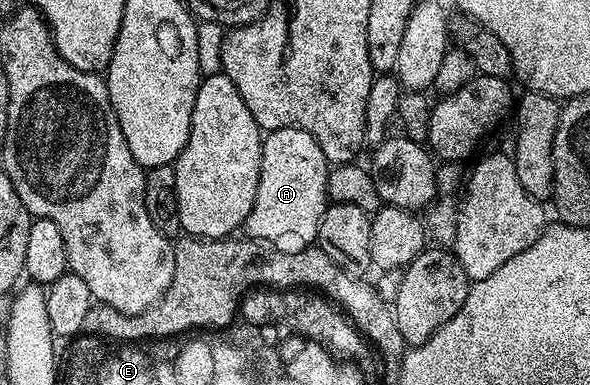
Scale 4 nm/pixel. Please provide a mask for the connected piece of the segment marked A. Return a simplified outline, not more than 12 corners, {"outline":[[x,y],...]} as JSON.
{"outline":[[303,129],[262,142],[247,238],[318,239],[328,162]]}

